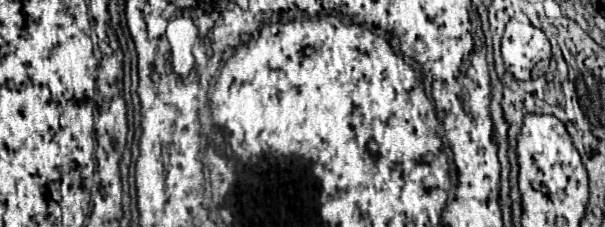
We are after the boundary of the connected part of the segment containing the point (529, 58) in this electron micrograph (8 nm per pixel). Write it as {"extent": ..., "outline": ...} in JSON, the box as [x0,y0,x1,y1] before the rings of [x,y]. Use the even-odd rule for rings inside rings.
{"extent":[502,18,550,80],"outline":[[[512,18],[502,38],[502,58],[516,80],[532,80],[548,70],[550,42],[530,22]]]}

